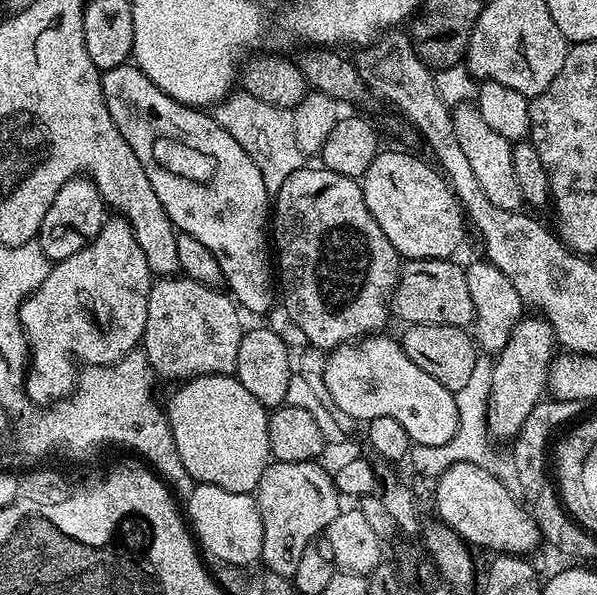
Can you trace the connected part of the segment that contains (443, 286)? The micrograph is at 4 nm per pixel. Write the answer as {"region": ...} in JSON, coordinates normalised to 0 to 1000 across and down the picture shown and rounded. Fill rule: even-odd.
{"region":[[[762,435],[749,437],[687,437],[675,445],[670,474],[657,492],[653,518],[677,536],[678,546],[687,545],[752,545],[762,551],[782,553],[797,536],[794,508],[787,504],[787,481],[781,481],[781,461]]]}

